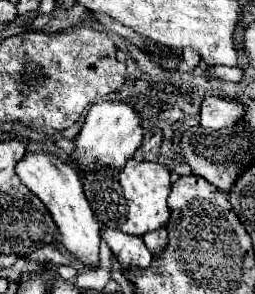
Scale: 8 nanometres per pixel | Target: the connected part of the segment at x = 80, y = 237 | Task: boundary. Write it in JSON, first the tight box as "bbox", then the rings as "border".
{"bbox":[16,154,100,268],"border":[[[26,154],[18,168],[16,168],[20,180],[24,182],[24,186],[28,186],[48,208],[52,220],[58,226],[58,238],[62,242],[62,246],[74,254],[84,266],[88,268],[98,268],[98,246],[100,246],[100,224],[94,218],[94,212],[82,192],[82,182],[80,182],[80,174],[78,170],[68,164],[62,162],[60,158],[52,156],[52,154]]]}

